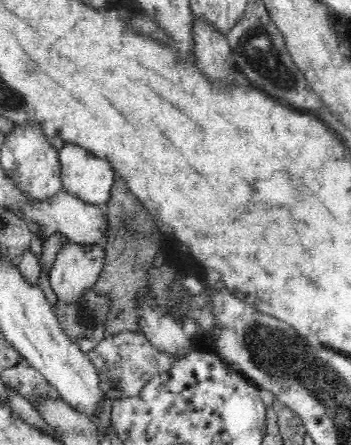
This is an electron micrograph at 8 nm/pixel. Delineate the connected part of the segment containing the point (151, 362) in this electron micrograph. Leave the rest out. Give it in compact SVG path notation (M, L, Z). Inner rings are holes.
M123 332L105 337L87 354L97 369L100 388L105 398L118 399L136 395L156 374L168 371L178 359L175 353L157 349L149 339L138 332Z

